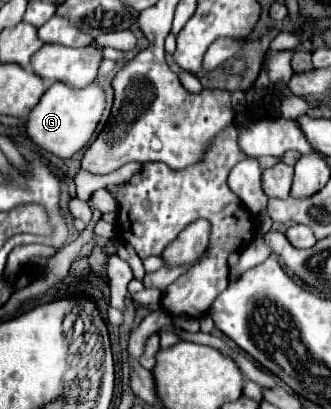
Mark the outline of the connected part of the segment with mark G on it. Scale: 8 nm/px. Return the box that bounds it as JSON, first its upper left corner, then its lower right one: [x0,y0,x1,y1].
[27,83,105,159]

